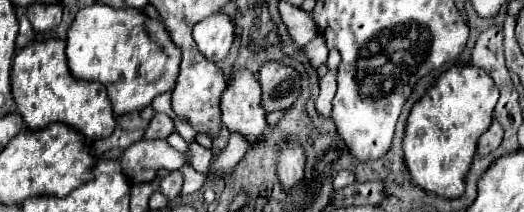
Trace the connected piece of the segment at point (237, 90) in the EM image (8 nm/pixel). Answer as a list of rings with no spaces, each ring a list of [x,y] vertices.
[[[238,71],[228,83],[220,101],[222,125],[230,133],[242,135],[250,145],[262,141],[268,123],[262,109],[258,79],[250,71]]]

